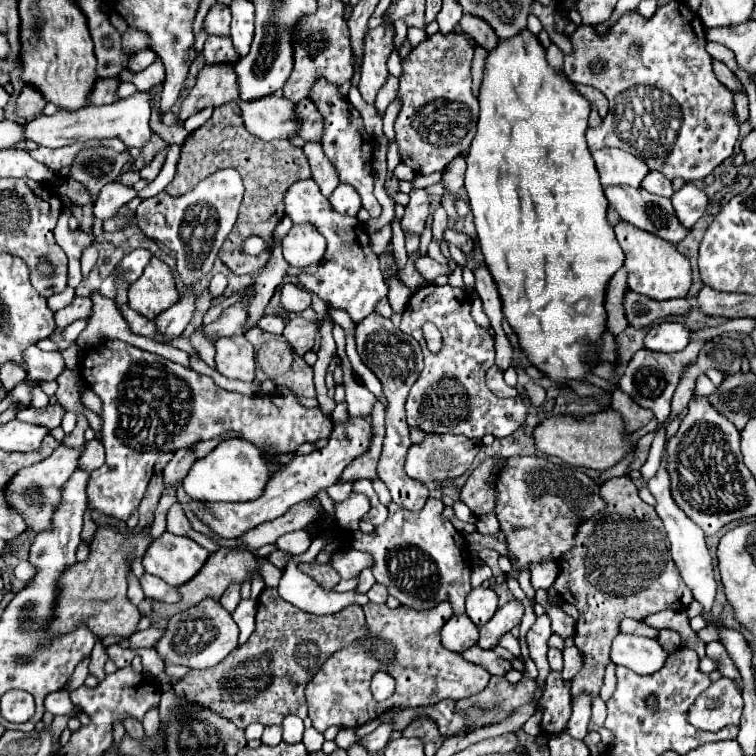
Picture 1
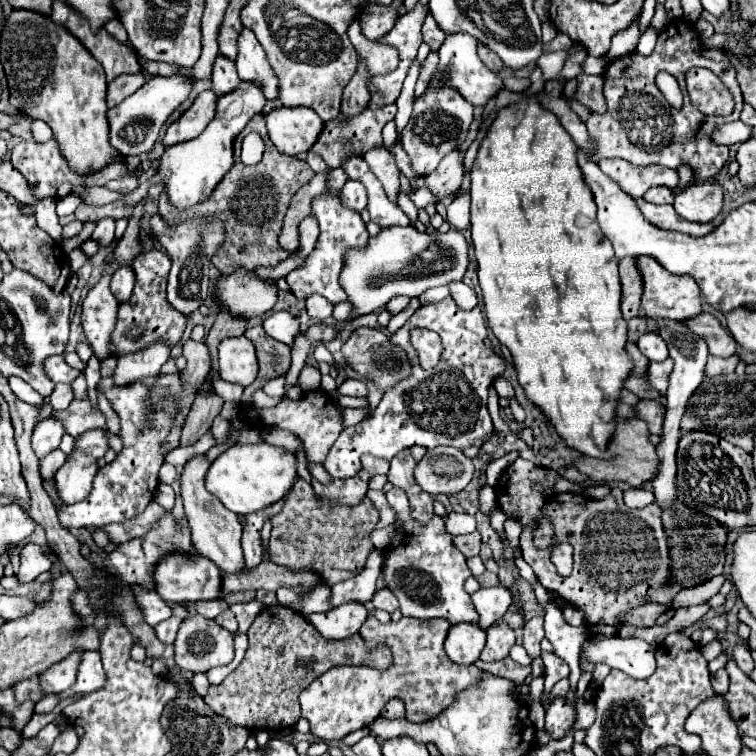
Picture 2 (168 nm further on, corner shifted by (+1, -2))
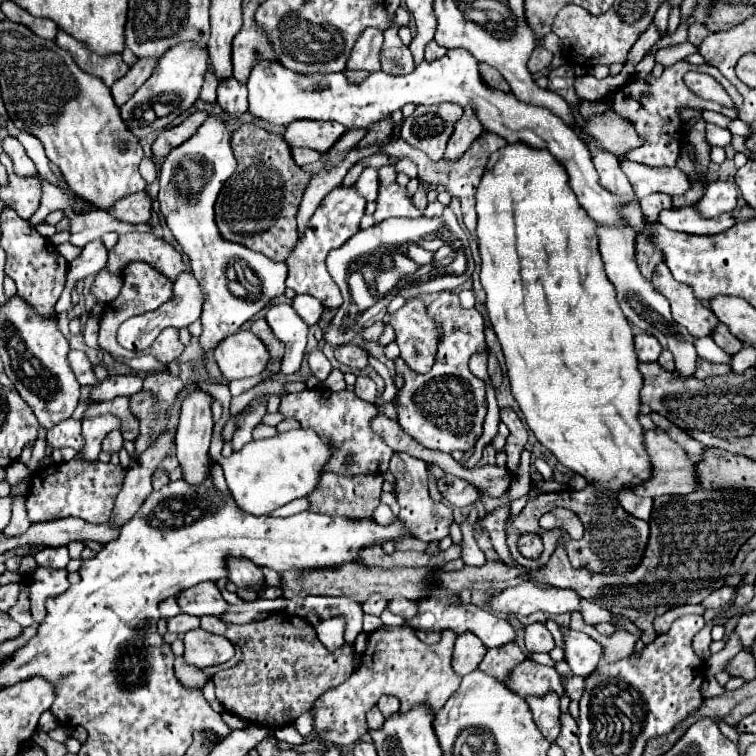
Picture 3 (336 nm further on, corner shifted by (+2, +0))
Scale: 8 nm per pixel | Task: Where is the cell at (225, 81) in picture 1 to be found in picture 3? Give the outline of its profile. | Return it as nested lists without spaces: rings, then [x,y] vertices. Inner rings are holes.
[[[195,112],[191,114],[189,118],[185,118],[179,126],[175,128],[167,128],[163,132],[159,132],[155,144],[153,144],[153,156],[157,158],[163,158],[165,154],[169,154],[173,148],[177,148],[179,144],[183,144],[185,140],[189,140],[197,128],[205,122],[207,118],[207,112]]]

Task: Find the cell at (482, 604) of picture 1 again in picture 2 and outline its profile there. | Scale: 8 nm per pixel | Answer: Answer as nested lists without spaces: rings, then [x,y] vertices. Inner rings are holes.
[[[494,586],[494,588],[480,588],[478,592],[474,592],[472,602],[480,614],[480,628],[486,630],[506,614],[510,604],[514,602],[514,596],[508,588]]]

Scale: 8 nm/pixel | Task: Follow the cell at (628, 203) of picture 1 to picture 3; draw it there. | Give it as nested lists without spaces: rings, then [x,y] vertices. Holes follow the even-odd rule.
[[[681,206],[681,208],[667,208],[661,210],[659,222],[667,226],[669,230],[675,232],[685,232],[685,234],[719,234],[725,232],[735,224],[731,214],[721,214],[717,218],[701,218],[691,206]]]

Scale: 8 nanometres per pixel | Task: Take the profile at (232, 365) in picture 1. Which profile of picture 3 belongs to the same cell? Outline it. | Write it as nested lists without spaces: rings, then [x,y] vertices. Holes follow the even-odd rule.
[[[241,330],[219,342],[215,348],[215,360],[227,380],[237,380],[261,374],[269,354],[255,334]]]

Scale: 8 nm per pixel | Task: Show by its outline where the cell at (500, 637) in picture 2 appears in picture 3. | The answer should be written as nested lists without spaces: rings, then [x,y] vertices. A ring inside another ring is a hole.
[[[507,642],[507,644],[499,646],[499,648],[489,648],[487,654],[485,654],[485,658],[481,660],[479,668],[503,682],[505,674],[517,662],[523,662],[523,660],[525,660],[525,654],[521,652],[521,648],[515,642]]]

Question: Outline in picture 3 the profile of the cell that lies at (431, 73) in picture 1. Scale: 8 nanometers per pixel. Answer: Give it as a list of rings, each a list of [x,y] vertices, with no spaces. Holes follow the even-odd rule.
[[[457,104],[417,106],[415,112],[403,120],[401,138],[425,152],[431,160],[441,160],[447,140],[461,116],[463,108]]]

